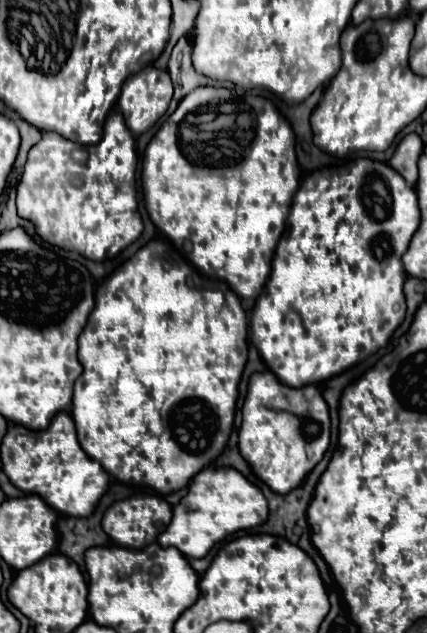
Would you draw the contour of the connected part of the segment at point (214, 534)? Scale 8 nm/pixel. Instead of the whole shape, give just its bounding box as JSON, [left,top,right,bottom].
[158,469,268,559]

